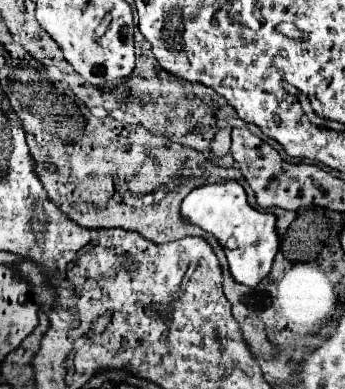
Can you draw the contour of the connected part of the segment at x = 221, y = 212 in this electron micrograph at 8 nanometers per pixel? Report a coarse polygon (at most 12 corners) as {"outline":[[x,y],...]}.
{"outline":[[238,182],[194,188],[190,224],[224,248],[236,282],[256,286],[278,252],[274,214]]}

